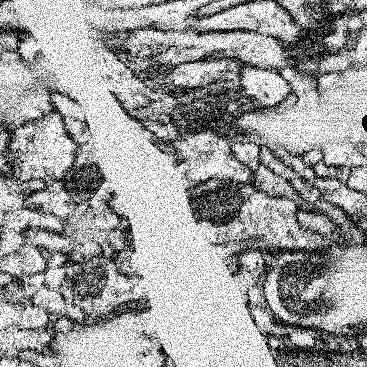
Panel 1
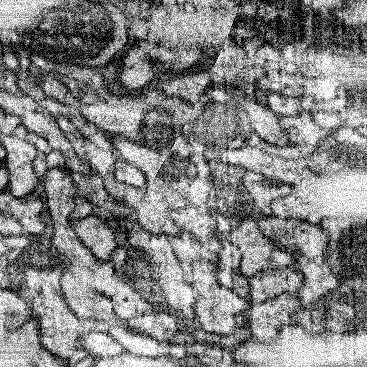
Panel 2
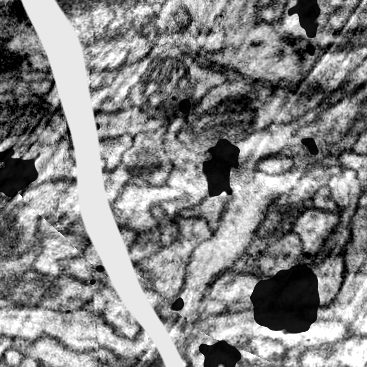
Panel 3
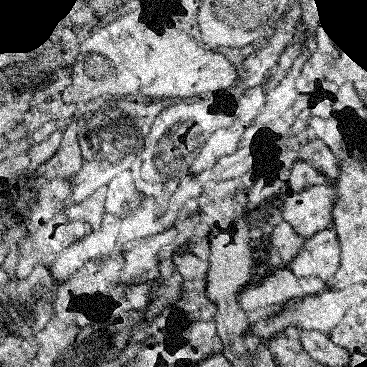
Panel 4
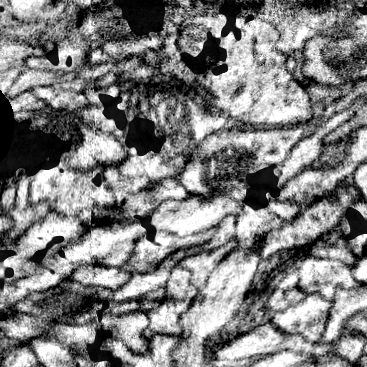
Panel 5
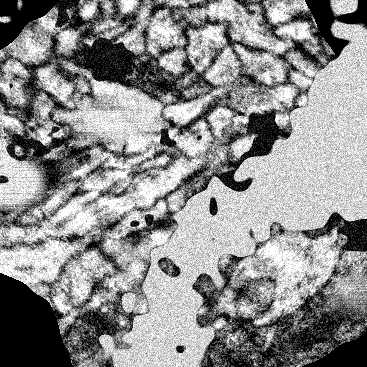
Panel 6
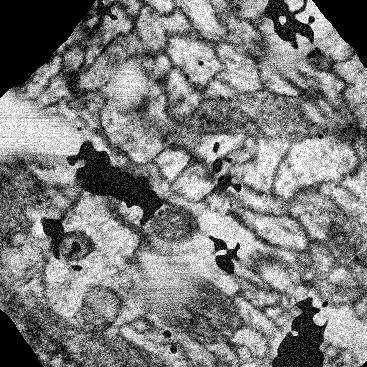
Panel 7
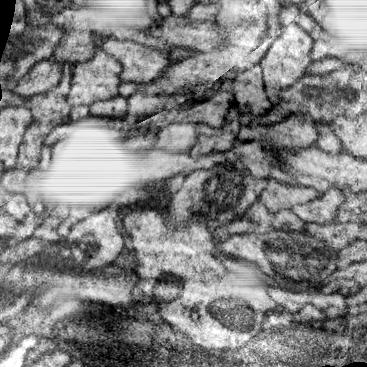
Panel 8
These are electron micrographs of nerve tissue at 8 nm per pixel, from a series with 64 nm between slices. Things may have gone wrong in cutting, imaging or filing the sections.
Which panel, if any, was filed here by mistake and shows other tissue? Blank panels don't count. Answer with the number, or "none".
none

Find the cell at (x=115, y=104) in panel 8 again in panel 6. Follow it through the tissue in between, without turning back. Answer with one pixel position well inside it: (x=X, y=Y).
(x=225, y=67)

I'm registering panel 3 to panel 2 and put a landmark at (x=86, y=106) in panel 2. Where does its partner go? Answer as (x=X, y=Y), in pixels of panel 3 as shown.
(x=318, y=94)

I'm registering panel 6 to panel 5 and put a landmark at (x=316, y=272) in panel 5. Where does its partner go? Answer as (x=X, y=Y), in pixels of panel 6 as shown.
(x=199, y=63)

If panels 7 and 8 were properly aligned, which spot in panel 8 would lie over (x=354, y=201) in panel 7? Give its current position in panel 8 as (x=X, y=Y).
(x=327, y=66)

